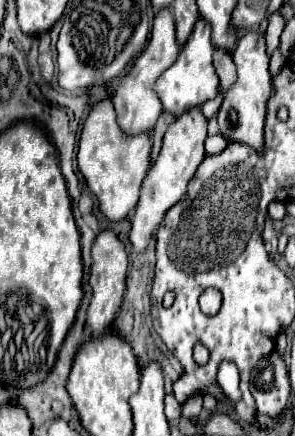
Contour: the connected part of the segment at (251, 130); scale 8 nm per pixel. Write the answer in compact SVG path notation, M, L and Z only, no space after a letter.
M250 30L240 40L236 50L232 52L236 68L238 68L238 80L236 84L226 92L222 108L218 112L218 126L220 134L230 142L242 142L250 148L264 152L264 120L266 120L266 102L272 94L272 76L268 70L270 56L266 52L264 34Z

